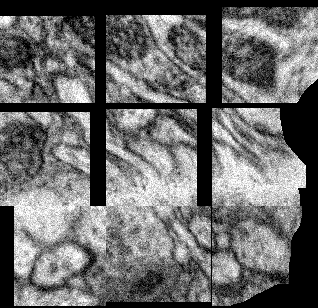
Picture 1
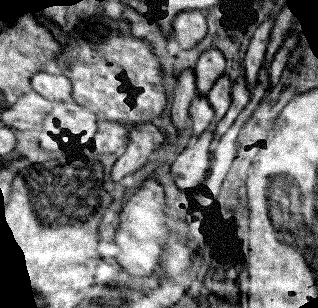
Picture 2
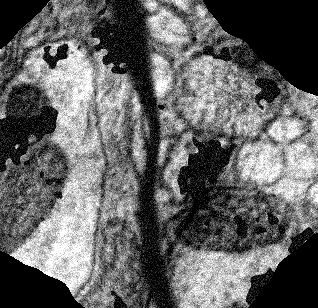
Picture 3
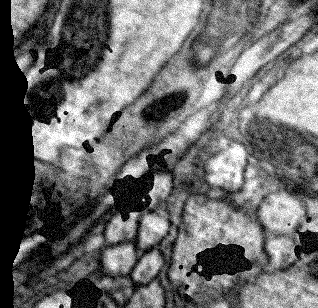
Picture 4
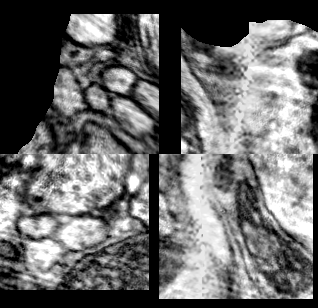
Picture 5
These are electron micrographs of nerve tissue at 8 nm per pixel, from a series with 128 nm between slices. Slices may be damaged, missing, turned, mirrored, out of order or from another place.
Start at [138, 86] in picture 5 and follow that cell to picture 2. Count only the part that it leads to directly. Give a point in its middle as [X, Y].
[219, 96]

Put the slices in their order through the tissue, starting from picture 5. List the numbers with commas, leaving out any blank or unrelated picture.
5, 4, 3, 2, 1

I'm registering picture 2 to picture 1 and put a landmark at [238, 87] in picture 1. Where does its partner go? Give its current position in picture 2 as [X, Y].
[272, 150]

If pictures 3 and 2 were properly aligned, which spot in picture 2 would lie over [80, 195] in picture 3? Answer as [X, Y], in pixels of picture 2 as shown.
[257, 220]

